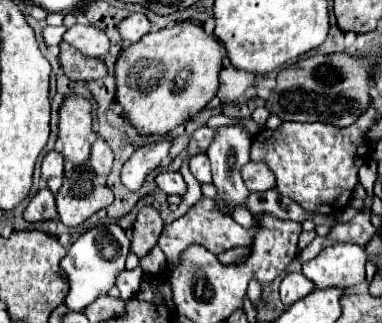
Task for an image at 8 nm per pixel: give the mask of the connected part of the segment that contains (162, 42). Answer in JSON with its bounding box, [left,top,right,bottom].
[115,20,223,136]

